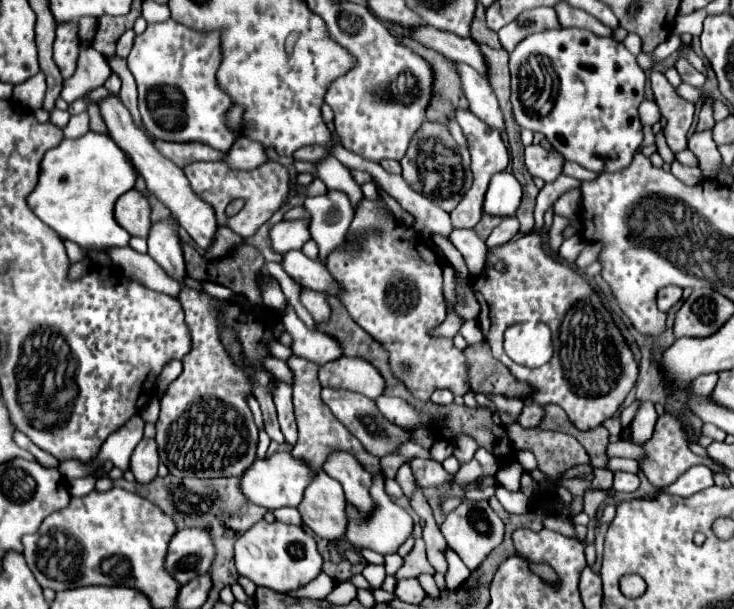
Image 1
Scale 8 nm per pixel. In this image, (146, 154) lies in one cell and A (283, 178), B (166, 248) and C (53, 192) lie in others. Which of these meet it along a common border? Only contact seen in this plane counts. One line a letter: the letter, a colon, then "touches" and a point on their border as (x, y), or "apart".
A: touches (200, 198)
B: touches (177, 220)
C: touches (124, 153)

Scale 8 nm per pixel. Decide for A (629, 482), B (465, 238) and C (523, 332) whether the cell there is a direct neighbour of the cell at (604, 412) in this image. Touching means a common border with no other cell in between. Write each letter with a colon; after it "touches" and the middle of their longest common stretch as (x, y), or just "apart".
A: apart
B: touches (484, 262)
C: touches (519, 363)

